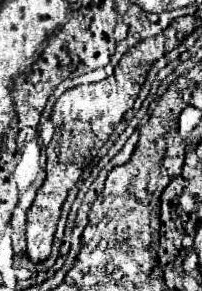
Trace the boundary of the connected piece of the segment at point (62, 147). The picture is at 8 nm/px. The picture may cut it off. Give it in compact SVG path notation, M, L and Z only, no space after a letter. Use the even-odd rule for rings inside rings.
M171 24L163 31L165 38L162 46L159 44L159 36L148 38L133 47L121 57L119 65L115 67L115 73L99 83L91 85L79 85L73 89L67 89L53 105L51 121L55 125L55 139L47 145L47 177L41 189L37 191L37 197L27 213L27 255L33 263L45 261L51 253L51 241L55 235L57 219L61 213L61 205L67 197L67 191L79 181L81 173L71 173L71 167L75 169L85 167L97 151L103 147L103 143L109 139L113 125L117 125L123 115L133 107L141 85L145 81L148 69L158 57L163 57L167 51L171 51L179 45L177 29ZM67 135L67 139L65 139Z

